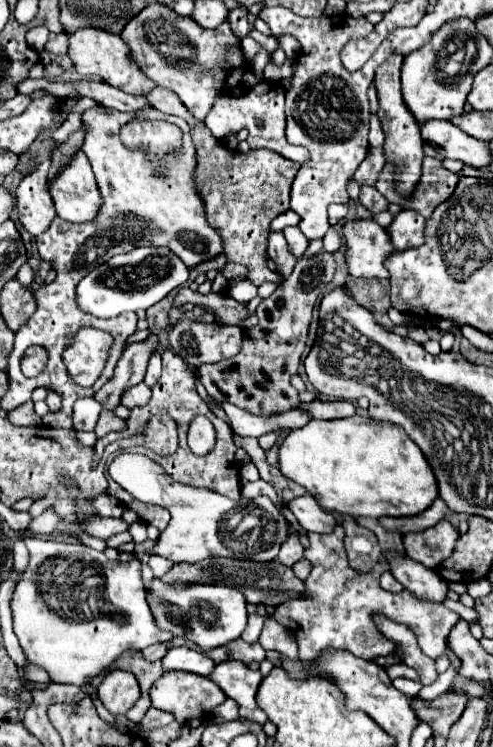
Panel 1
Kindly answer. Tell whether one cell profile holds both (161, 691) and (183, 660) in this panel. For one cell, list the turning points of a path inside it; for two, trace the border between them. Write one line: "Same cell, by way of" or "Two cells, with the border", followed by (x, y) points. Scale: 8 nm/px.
Two cells, with the border (164, 672), (186, 671), (197, 675), (209, 676)

